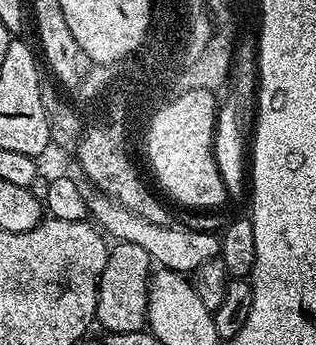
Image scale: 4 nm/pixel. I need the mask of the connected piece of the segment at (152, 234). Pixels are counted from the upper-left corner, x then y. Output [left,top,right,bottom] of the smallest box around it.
[87,191,221,275]

